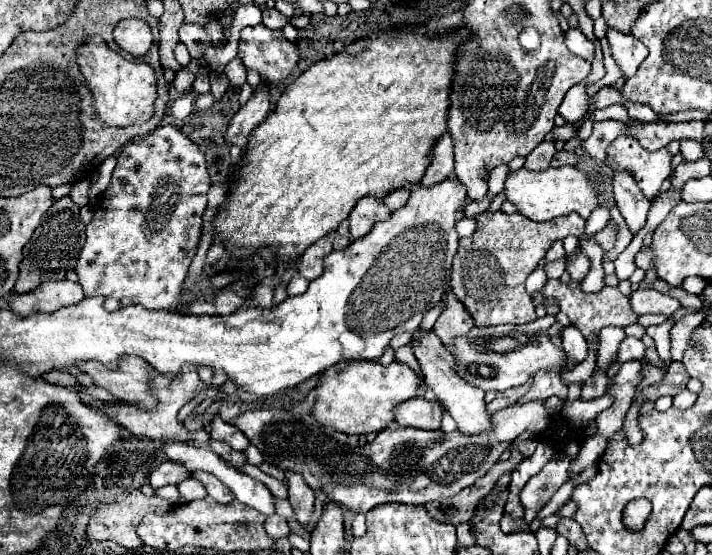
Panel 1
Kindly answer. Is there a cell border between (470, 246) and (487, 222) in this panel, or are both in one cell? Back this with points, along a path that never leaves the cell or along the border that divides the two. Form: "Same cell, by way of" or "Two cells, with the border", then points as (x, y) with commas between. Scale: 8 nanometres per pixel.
Same cell, by way of (473, 247)

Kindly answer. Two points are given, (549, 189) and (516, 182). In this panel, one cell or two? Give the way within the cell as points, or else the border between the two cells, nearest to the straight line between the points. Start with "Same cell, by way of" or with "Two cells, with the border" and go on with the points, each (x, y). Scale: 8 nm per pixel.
Same cell, by way of (532, 191)

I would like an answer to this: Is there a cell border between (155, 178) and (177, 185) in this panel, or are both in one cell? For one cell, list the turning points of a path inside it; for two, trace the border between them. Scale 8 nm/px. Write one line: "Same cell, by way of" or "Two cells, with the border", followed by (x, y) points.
Same cell, by way of (170, 169)

